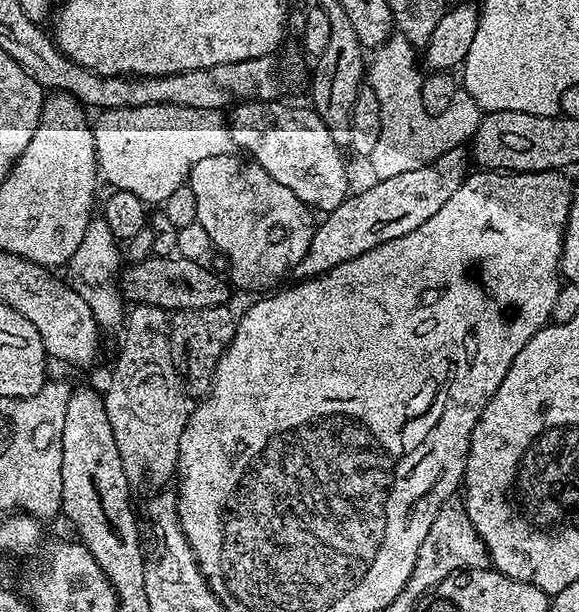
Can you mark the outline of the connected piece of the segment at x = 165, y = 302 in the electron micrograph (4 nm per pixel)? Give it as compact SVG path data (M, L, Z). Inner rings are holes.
M152 255L148 260L130 263L119 276L122 297L130 305L150 304L165 309L169 314L183 310L219 308L228 301L225 299L231 293L231 288L224 275L216 276L211 269L204 268L193 260L177 259Z

